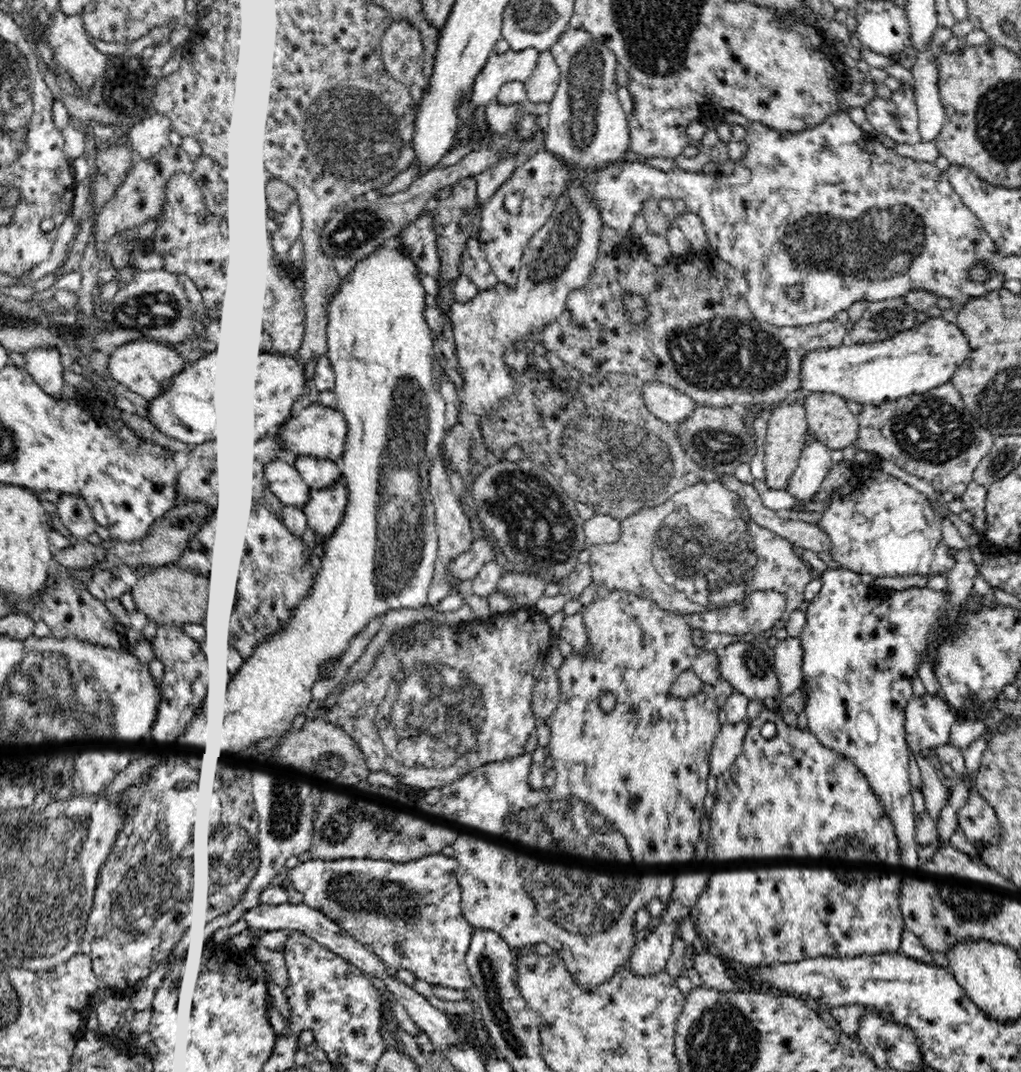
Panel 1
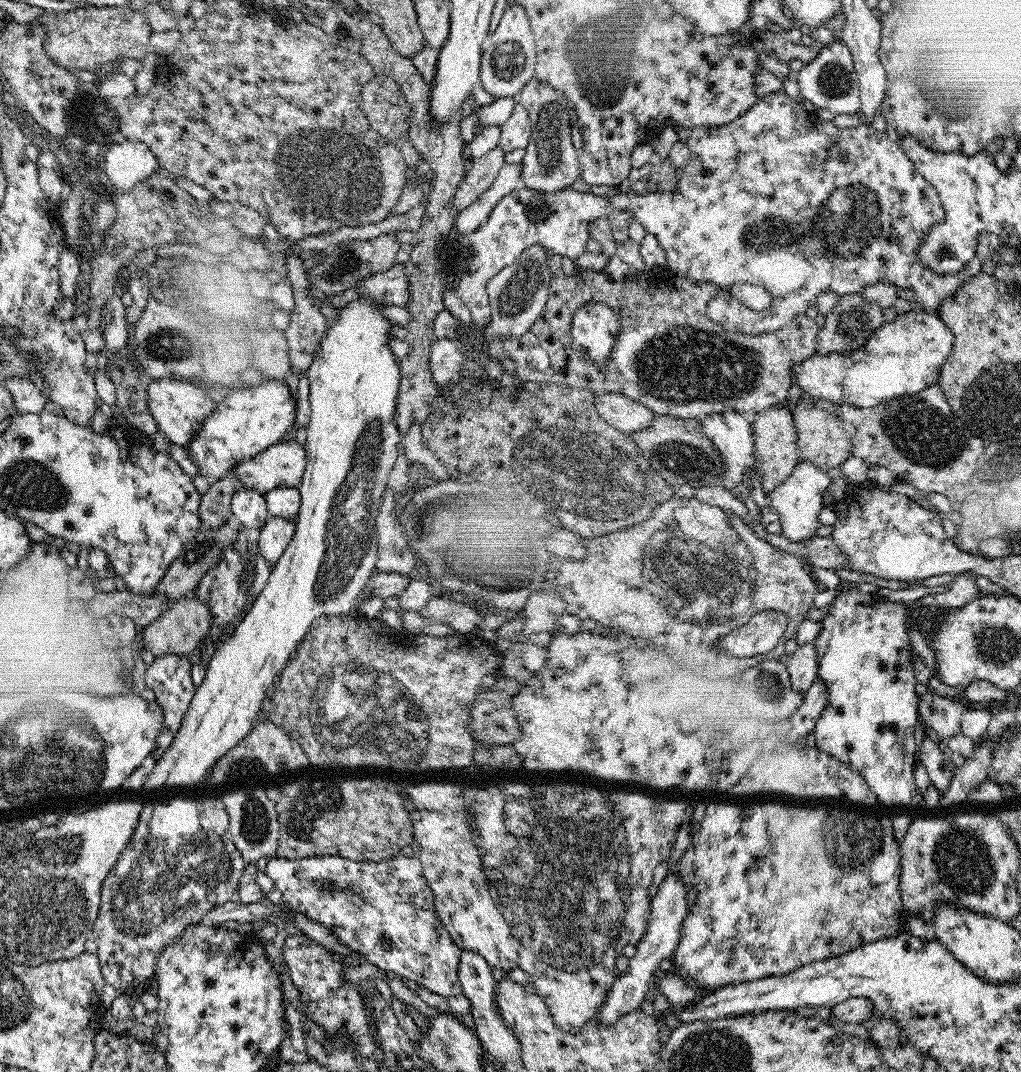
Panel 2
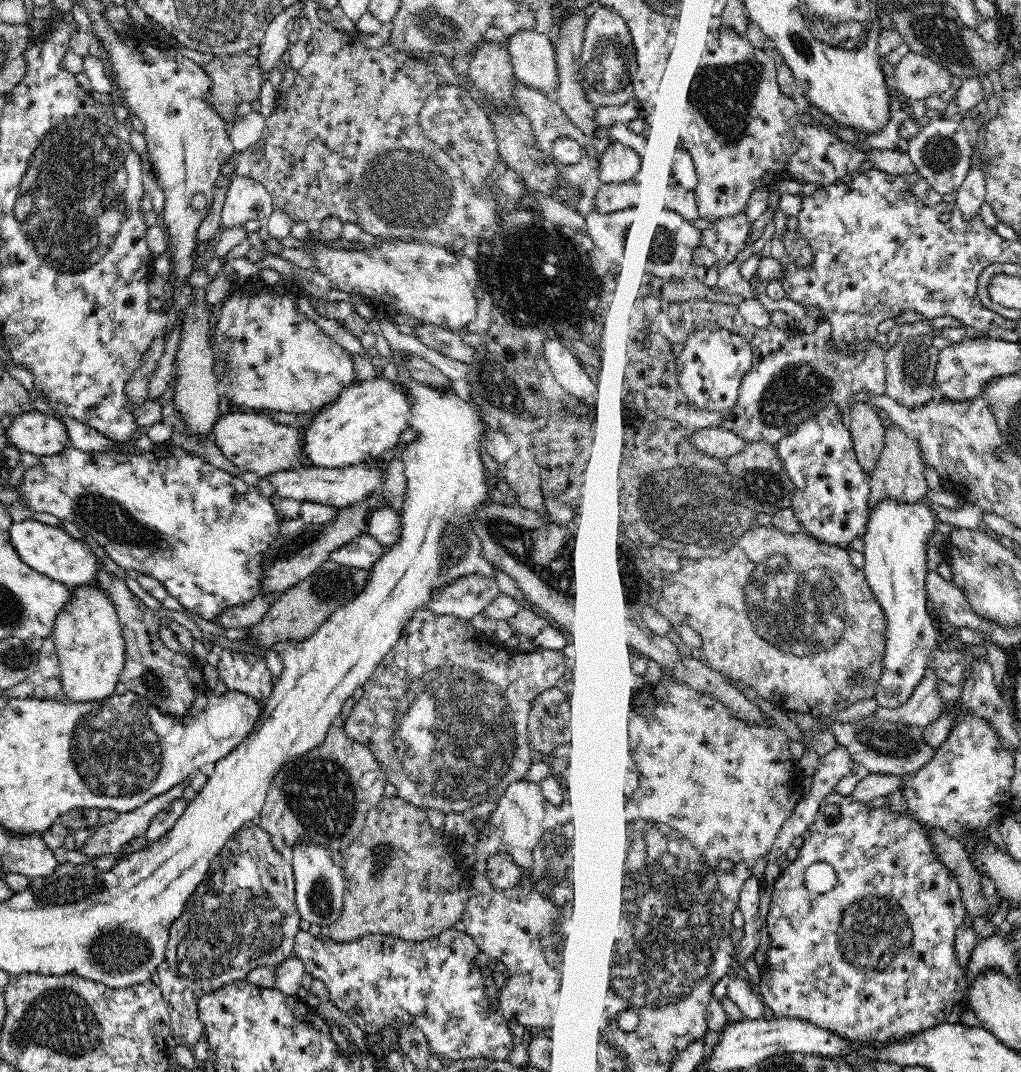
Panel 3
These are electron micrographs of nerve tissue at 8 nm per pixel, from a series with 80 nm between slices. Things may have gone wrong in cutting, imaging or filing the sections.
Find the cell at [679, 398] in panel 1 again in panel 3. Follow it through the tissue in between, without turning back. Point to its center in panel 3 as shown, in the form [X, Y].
[722, 444]

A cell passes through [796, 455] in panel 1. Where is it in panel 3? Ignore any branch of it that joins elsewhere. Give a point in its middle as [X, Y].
[868, 432]

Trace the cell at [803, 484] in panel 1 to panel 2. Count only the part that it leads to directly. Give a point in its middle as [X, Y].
[799, 500]

